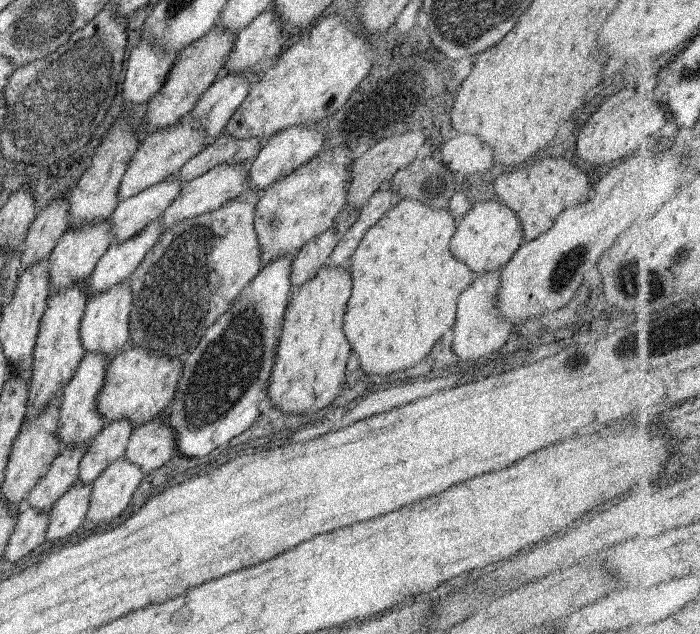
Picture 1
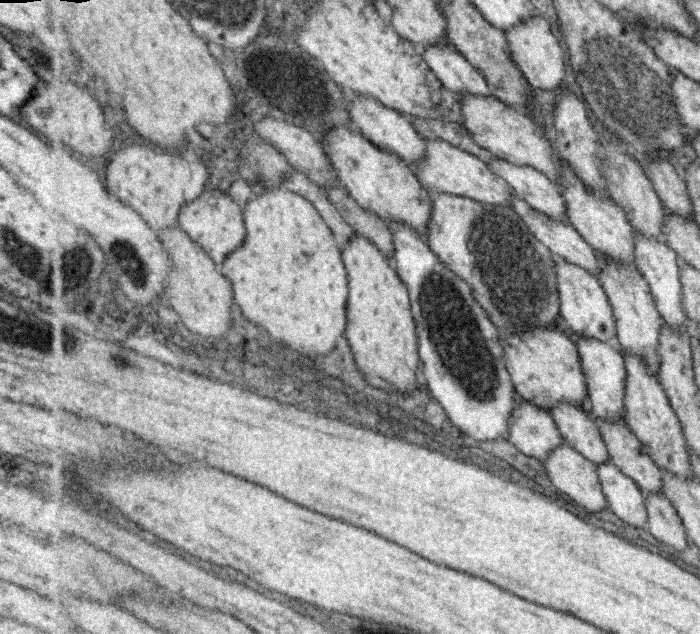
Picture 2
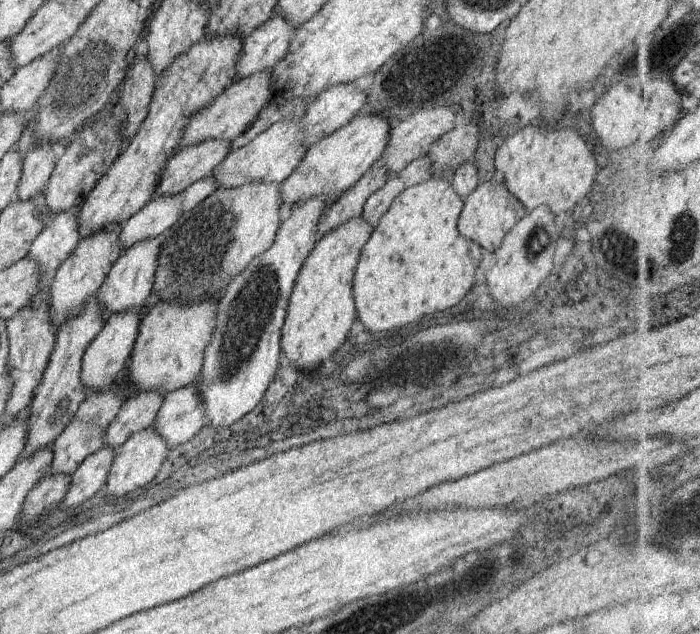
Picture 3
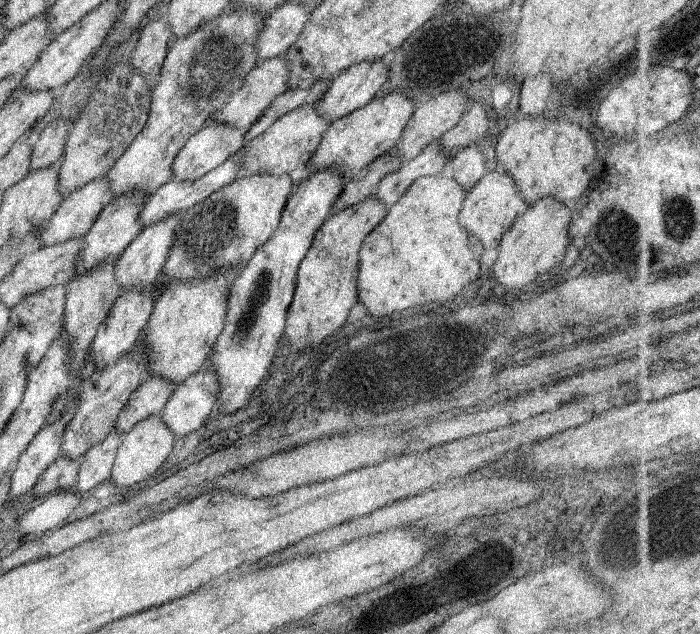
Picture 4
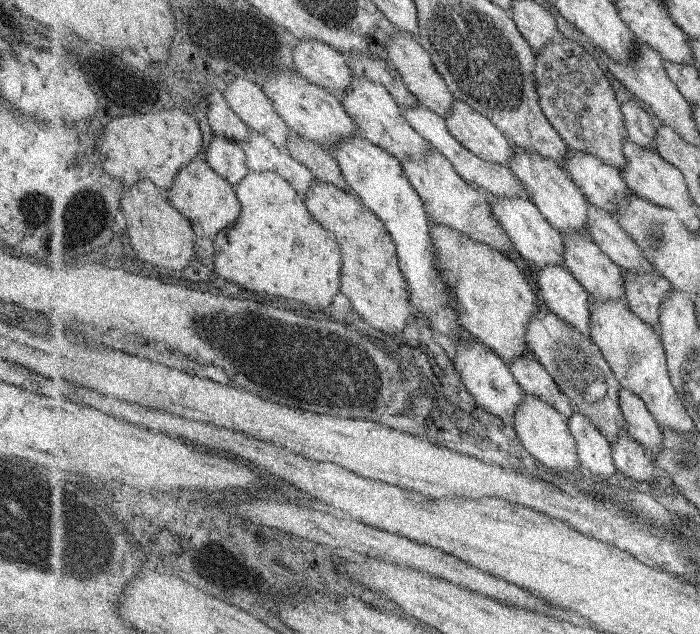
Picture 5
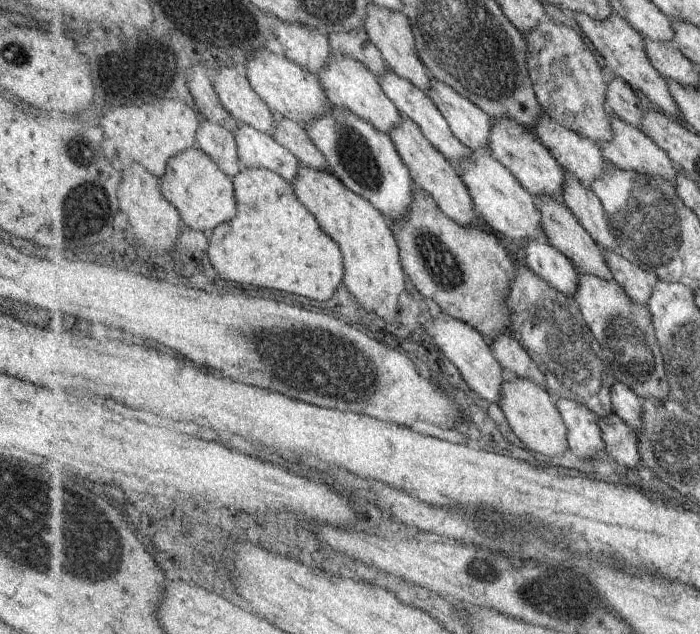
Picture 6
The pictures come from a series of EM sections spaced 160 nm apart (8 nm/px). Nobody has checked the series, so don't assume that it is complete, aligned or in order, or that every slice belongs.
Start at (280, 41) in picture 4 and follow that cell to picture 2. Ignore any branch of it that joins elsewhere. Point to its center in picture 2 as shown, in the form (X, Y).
(450, 67)

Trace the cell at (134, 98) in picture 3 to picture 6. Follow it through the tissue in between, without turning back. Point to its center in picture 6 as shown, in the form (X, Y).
(522, 7)

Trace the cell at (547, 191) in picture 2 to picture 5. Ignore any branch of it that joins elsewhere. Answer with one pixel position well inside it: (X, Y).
(476, 131)

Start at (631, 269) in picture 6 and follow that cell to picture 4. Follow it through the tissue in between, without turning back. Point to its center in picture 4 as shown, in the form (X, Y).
(41, 313)

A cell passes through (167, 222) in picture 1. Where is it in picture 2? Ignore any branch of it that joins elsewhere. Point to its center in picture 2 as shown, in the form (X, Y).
(445, 169)

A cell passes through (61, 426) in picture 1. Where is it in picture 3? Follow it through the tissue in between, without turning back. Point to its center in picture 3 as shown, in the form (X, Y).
(105, 356)

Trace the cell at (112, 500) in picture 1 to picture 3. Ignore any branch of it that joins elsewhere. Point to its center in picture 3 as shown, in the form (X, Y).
(134, 463)

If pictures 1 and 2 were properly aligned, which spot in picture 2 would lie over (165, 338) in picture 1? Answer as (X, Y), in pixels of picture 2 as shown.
(534, 338)

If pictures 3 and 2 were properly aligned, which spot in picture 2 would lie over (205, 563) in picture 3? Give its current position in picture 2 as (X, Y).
(494, 563)

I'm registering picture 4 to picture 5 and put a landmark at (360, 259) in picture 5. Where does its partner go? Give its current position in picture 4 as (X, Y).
(339, 259)

